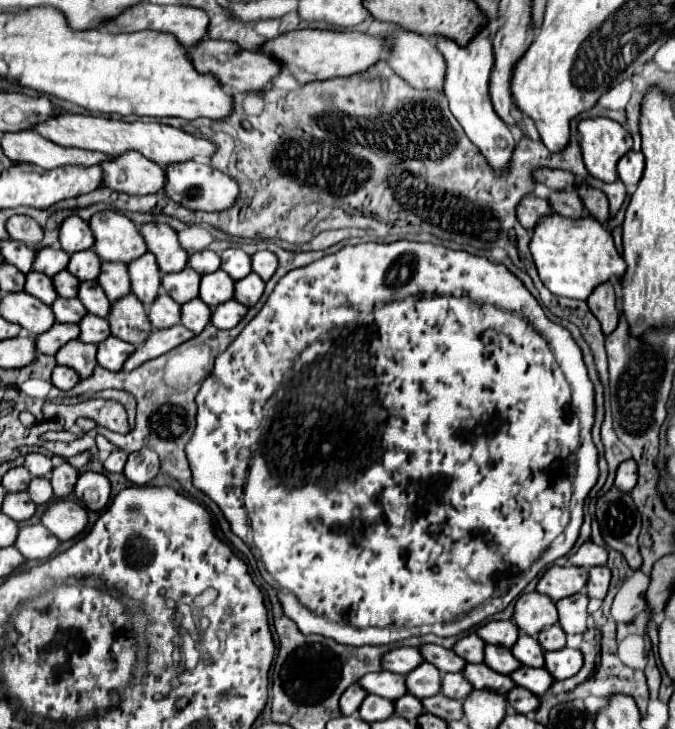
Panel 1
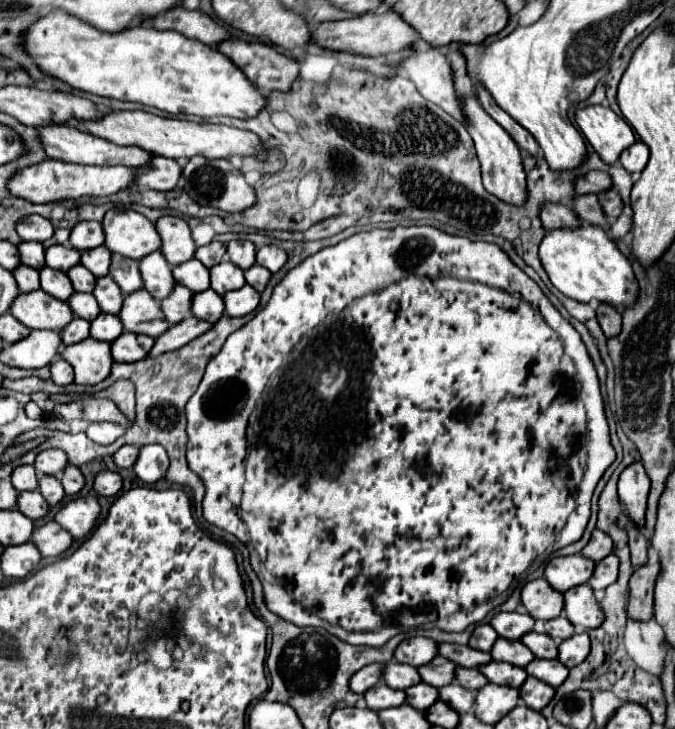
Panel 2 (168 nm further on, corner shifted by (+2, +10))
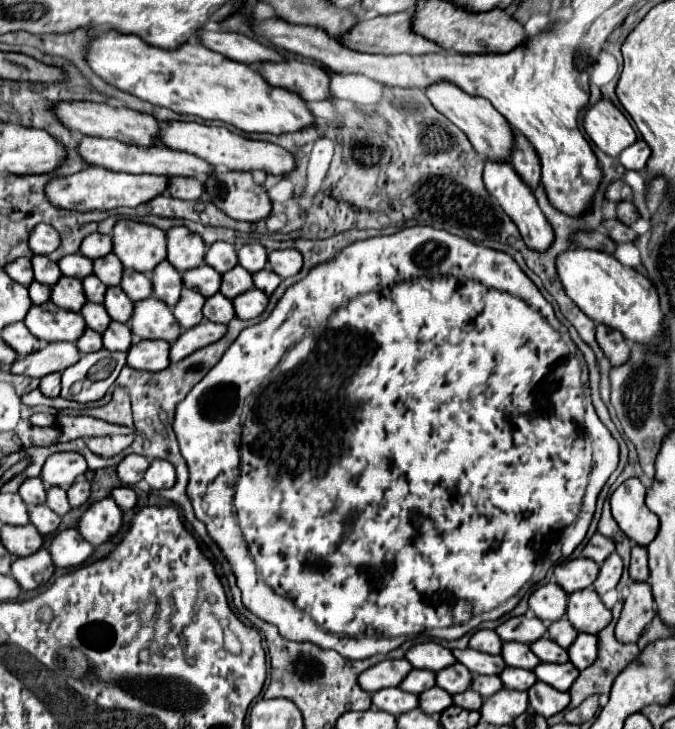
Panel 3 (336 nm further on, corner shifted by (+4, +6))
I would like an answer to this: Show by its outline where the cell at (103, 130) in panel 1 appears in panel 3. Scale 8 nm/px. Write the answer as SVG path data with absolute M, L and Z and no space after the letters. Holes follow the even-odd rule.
M171 121L161 125L159 141L175 151L185 151L209 161L213 167L227 167L229 171L265 171L267 175L287 175L295 169L295 157L279 145L255 141L245 135L233 133L227 127L199 125L187 121Z

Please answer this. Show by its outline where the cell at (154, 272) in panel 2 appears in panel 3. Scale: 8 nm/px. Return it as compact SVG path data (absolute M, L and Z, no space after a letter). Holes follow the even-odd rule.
M169 261L159 263L157 269L153 271L153 293L157 295L157 299L165 301L173 309L181 297L181 289L183 289L181 273Z

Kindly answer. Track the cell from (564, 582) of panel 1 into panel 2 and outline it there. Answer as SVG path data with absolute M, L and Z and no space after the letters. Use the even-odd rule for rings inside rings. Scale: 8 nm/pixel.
M581 553L569 557L555 557L545 567L545 579L553 589L563 593L575 585L587 583L593 575L593 569L595 561L583 557Z

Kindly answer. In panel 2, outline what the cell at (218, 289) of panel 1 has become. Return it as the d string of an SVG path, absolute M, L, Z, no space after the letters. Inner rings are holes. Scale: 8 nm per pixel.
M221 261L219 265L211 267L209 273L211 273L211 289L215 289L215 293L219 295L225 295L227 291L233 289L241 289L245 285L243 271L235 267L231 261Z

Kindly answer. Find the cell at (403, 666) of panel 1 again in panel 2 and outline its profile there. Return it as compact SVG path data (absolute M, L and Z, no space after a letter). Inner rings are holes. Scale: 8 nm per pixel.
M411 637L399 643L395 649L395 661L407 663L407 665L425 665L437 655L437 643L427 637Z

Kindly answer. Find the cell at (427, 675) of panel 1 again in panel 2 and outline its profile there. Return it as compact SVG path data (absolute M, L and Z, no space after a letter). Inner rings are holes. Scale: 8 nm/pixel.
M437 655L435 661L431 661L429 665L421 665L419 667L419 675L421 675L421 681L427 683L427 685L433 685L433 687L443 687L443 685L449 685L453 683L455 679L455 663Z

